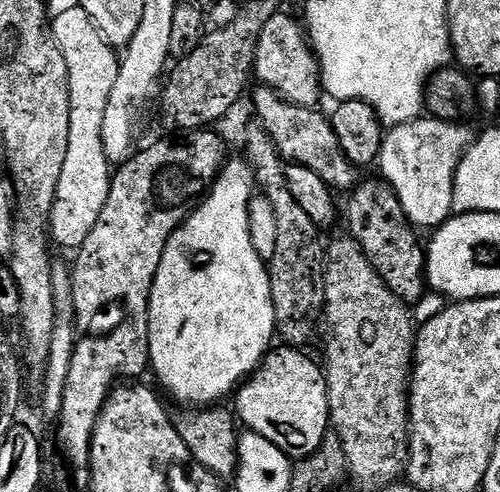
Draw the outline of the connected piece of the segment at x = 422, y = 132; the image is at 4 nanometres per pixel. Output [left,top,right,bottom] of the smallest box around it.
[380,118,475,230]

